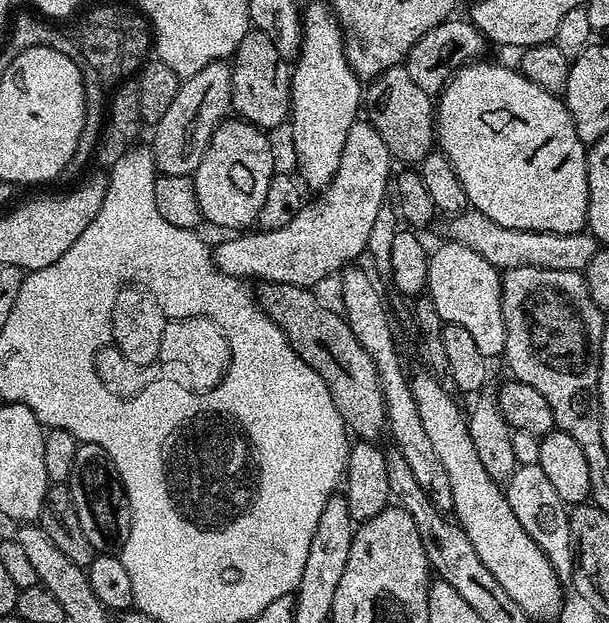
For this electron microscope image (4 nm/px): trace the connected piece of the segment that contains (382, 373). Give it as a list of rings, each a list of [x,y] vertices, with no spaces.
[[[350,264],[341,271],[342,306],[341,313],[352,328],[352,336],[360,340],[364,352],[372,356],[374,367],[378,373],[378,383],[386,401],[386,426],[388,434],[394,437],[393,445],[408,460],[408,468],[412,468],[414,477],[420,488],[443,512],[453,511],[452,484],[448,481],[448,472],[444,464],[440,464],[440,455],[432,449],[432,443],[424,432],[424,424],[420,424],[420,412],[416,408],[416,400],[412,396],[410,378],[402,371],[402,362],[398,359],[398,346],[394,343],[394,330],[390,327],[390,318],[386,315],[386,306],[382,303],[382,294],[374,287],[374,282],[358,267]]]

